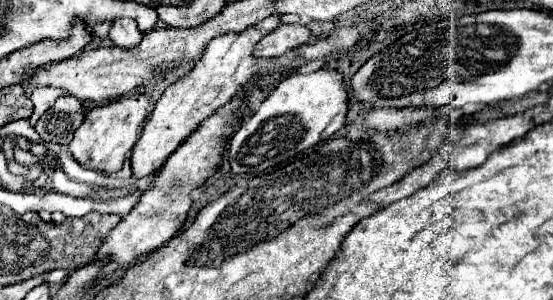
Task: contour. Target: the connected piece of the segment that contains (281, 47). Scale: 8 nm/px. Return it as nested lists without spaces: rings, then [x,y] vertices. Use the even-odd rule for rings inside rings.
[[[281,24],[279,28],[275,28],[275,32],[259,40],[259,44],[255,46],[255,56],[277,58],[297,46],[307,44],[309,38],[311,38],[311,32],[303,24]]]

